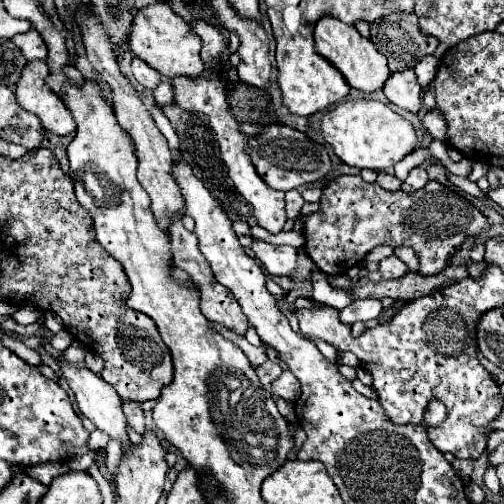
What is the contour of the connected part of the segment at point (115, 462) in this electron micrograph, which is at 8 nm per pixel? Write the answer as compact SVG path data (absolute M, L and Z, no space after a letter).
M110 441L106 445L106 467L112 475L116 475L120 461L122 461L122 447L118 441Z

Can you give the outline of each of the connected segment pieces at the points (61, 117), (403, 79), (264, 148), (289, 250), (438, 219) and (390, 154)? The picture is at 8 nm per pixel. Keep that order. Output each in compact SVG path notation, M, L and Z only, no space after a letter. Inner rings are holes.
M46 61L26 63L16 83L16 103L36 115L46 131L54 135L68 135L76 129L76 121L70 115L68 107L64 107L64 101L44 83L46 77Z
M412 69L392 73L384 85L384 95L390 103L418 113L422 107L422 87Z
M270 125L262 135L254 135L250 139L250 157L258 175L272 189L278 189L278 191L304 187L308 183L324 179L332 171L332 163L326 147L286 125Z
M254 241L252 251L270 275L292 275L296 271L298 249L290 245L270 245L266 241Z
M340 175L330 181L322 189L322 201L320 211L314 215L308 215L304 221L304 237L306 245L304 251L310 255L310 259L318 265L320 271L326 275L344 275L352 265L358 265L368 251L372 251L378 245L390 245L390 247L410 247L414 249L418 257L418 273L422 275L436 275L444 271L444 267L450 265L452 255L460 249L460 245L468 237L480 235L484 229L488 229L488 219L484 213L480 213L468 199L464 199L460 193L452 191L450 187L430 181L420 191L408 195L404 191L384 191L376 183L362 181L360 175Z
M356 99L336 105L322 117L322 135L334 147L334 153L346 163L360 169L384 171L396 165L404 155L418 147L414 125L392 111L386 103L372 99Z

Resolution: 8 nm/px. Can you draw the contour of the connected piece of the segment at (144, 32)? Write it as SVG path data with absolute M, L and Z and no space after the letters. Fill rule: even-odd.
M152 3L136 13L136 19L132 21L132 35L128 37L130 51L144 59L150 67L154 67L160 75L166 79L174 75L200 75L204 71L204 63L200 59L200 37L190 29L190 25L178 17L168 3Z

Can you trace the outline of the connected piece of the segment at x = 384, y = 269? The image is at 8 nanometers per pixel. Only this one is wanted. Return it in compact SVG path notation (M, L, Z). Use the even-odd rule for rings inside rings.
M390 255L390 257L380 261L380 269L378 271L380 271L382 279L396 279L396 277L408 273L408 267L396 255Z

